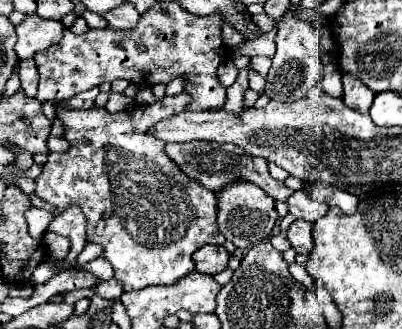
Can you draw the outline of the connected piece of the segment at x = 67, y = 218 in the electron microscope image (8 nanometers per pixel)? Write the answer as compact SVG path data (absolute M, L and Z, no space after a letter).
M72 204L70 208L66 208L60 216L56 216L52 220L48 230L70 240L70 251L65 260L68 260L72 266L75 266L78 254L86 245L86 218L82 214L80 206Z

